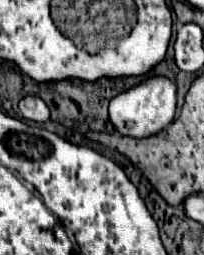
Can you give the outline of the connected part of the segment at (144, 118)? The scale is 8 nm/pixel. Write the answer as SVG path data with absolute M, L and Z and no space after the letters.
M149 76L133 88L117 94L109 102L109 118L115 124L117 132L123 136L145 138L163 130L173 118L177 110L177 84L167 76Z

